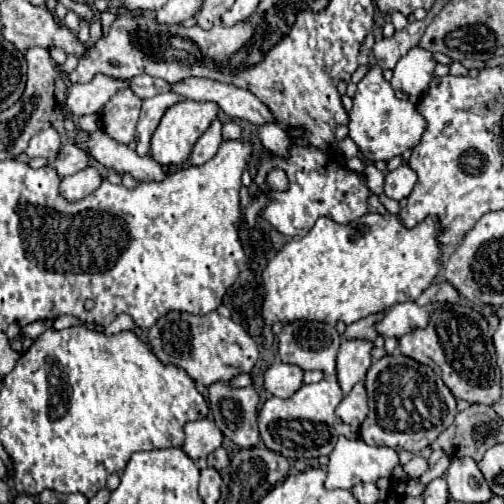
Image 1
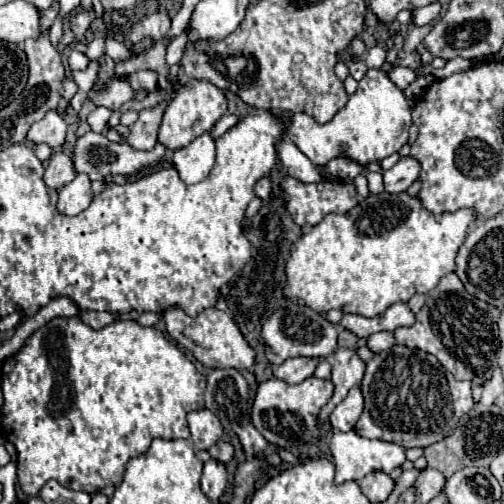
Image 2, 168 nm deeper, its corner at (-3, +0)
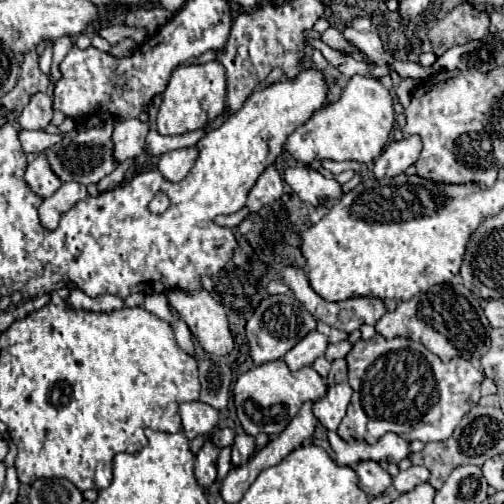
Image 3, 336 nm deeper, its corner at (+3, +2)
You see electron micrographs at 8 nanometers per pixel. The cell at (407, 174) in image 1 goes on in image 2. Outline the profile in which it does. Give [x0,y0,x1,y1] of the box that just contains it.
[383,156,421,194]

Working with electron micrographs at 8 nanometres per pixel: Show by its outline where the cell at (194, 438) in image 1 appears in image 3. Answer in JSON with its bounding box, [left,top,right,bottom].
[179,402,217,440]

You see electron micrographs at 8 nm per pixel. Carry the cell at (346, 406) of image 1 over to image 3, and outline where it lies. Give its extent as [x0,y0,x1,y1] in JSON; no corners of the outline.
[313,382,351,430]

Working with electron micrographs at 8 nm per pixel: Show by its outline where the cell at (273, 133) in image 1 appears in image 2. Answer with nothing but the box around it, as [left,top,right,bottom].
[277,140,325,182]

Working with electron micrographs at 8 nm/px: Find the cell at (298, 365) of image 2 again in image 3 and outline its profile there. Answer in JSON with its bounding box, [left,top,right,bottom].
[285,332,329,370]

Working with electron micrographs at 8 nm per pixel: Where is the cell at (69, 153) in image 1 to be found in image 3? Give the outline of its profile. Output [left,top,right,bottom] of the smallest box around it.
[23,156,63,198]

